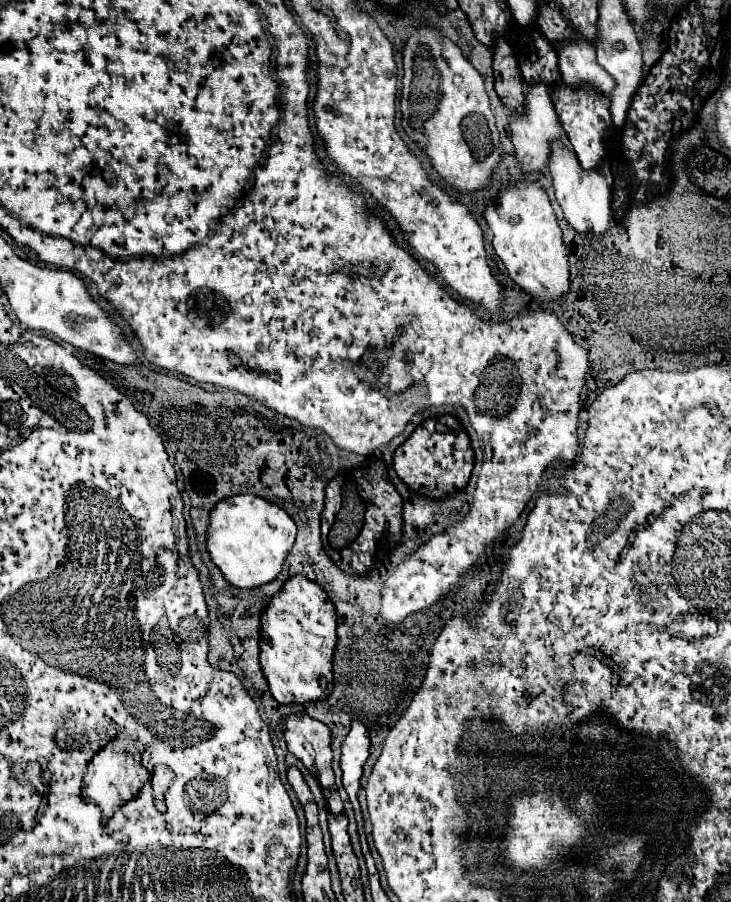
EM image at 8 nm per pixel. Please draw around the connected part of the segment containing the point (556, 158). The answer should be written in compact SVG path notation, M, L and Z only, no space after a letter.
M561 141L551 143L551 155L549 155L547 167L553 179L557 203L561 205L569 225L579 233L593 231L597 237L601 237L607 231L609 221L611 221L611 189L607 185L605 175L599 169L585 171L577 155Z

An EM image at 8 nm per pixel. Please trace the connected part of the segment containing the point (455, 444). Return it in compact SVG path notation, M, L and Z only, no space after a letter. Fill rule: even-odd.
M441 415L423 421L411 437L395 449L393 467L397 475L413 487L415 493L423 493L427 497L445 497L463 489L471 477L471 469L475 463L475 453L471 449L471 441L461 421L451 415Z

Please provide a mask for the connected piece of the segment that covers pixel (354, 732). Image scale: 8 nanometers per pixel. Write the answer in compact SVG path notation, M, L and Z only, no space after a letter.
M351 721L351 731L347 733L341 747L341 771L343 771L343 787L349 793L351 801L357 801L359 779L363 773L363 765L369 757L369 733L361 721Z

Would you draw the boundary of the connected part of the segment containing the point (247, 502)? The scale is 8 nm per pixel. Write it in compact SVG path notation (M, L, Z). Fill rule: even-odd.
M245 493L221 499L211 509L209 517L207 551L227 583L241 589L253 589L279 575L283 559L287 557L287 551L291 551L297 533L293 519L281 507Z

